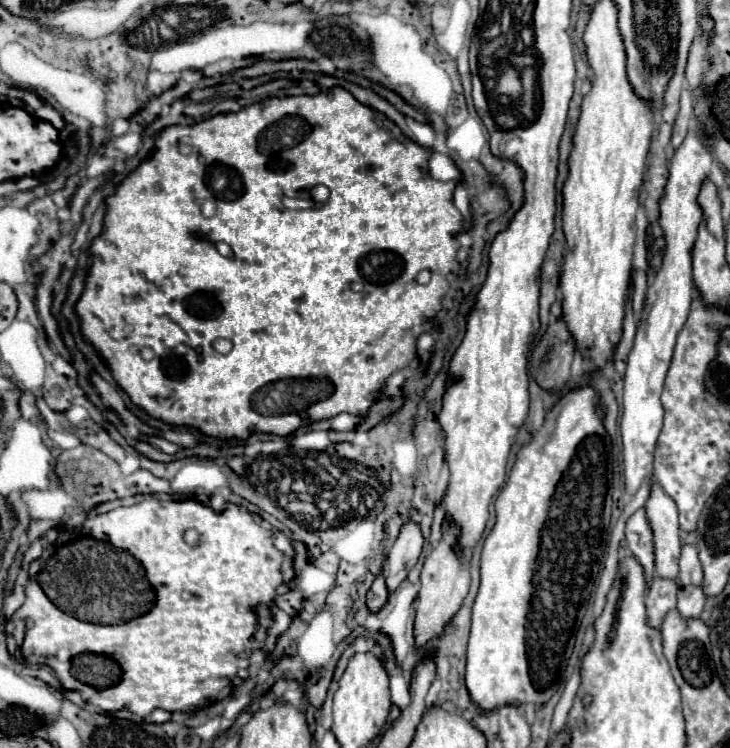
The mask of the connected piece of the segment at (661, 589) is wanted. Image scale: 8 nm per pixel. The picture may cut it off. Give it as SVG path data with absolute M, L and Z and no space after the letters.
M657 579L653 581L653 587L649 589L645 597L645 607L647 607L647 625L653 629L661 629L661 623L665 615L675 609L675 595L677 595L679 585L669 583L669 579Z

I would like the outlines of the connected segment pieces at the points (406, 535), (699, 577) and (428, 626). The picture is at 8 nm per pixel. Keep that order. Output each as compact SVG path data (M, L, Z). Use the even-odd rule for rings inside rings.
M409 521L401 529L399 539L393 543L383 567L385 585L389 593L393 593L407 579L409 571L413 569L413 565L421 555L421 547L423 547L423 535L419 531L419 525L415 521Z
M683 545L681 559L679 559L679 583L681 585L701 585L703 581L703 567L693 545Z
M445 527L443 537L439 545L431 551L427 557L423 569L421 569L421 581L419 581L419 593L417 593L417 609L415 609L415 647L425 647L433 639L441 639L445 633L445 627L451 623L455 613L461 609L463 599L469 591L469 571L467 563L453 551L453 543L457 541L459 529L457 527Z

